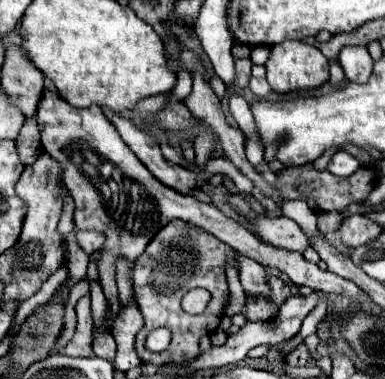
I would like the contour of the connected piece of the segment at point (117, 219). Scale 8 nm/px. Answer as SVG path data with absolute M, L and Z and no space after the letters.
M48 87L40 97L36 119L40 125L42 147L52 159L60 163L66 189L76 201L76 213L74 213L76 227L106 233L106 243L100 249L102 257L98 261L98 271L100 271L98 281L104 289L108 303L112 305L112 311L120 307L116 279L114 279L116 259L124 255L128 261L134 263L144 253L146 245L158 233L158 229L166 227L166 223L170 223L172 219L180 219L204 229L206 233L218 237L220 241L234 247L242 255L256 259L264 269L278 269L296 285L308 285L310 289L320 289L324 293L338 293L358 301L368 299L368 293L362 291L356 283L338 277L330 271L318 269L318 265L306 261L302 253L278 249L264 243L262 239L246 231L242 225L238 225L234 219L218 211L214 205L202 203L190 195L180 195L174 189L160 183L140 163L140 159L136 159L136 155L128 151L128 145L120 139L116 127L112 127L112 123L104 117L98 105L90 105L82 109L72 107L60 97L60 93L54 87Z

